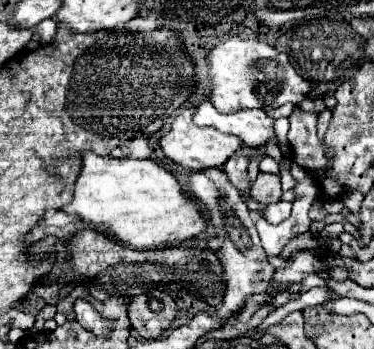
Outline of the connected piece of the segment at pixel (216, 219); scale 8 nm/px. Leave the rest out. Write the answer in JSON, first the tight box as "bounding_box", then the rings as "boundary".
{"bounding_box":[185,168,275,318],"boundary":[[[207,168],[207,172],[189,172],[185,186],[189,196],[207,212],[209,222],[215,230],[215,238],[221,240],[221,246],[217,248],[217,256],[219,262],[223,264],[225,296],[217,312],[217,318],[229,318],[243,306],[245,296],[261,294],[267,290],[267,284],[275,268],[267,262],[267,254],[261,248],[249,208],[243,204],[239,190],[231,184],[231,180],[227,180],[223,168]]]}

